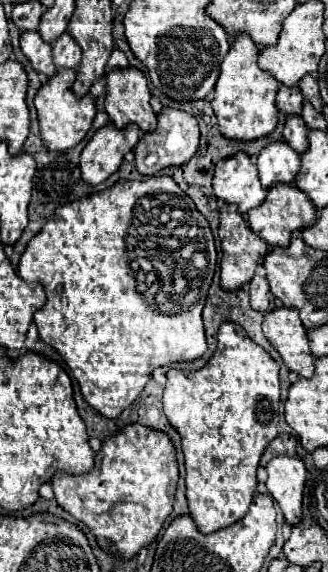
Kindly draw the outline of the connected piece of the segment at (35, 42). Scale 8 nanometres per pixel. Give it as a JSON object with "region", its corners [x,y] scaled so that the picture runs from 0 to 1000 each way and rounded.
{"region":[[[116,54],[67,58],[61,82],[67,82],[67,93],[91,103],[91,110],[104,114],[110,124],[140,128],[146,135],[159,135],[171,128],[165,103],[152,100],[159,79],[140,79],[140,72],[128,72],[128,65],[116,65]]]}

